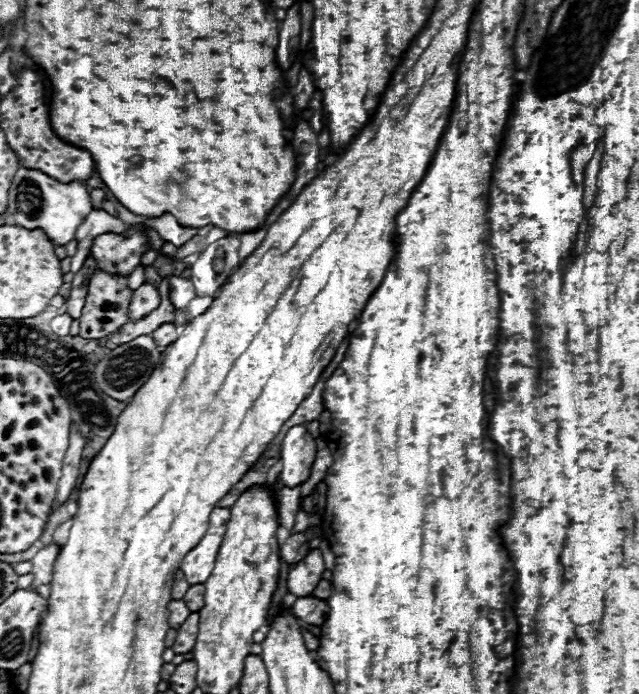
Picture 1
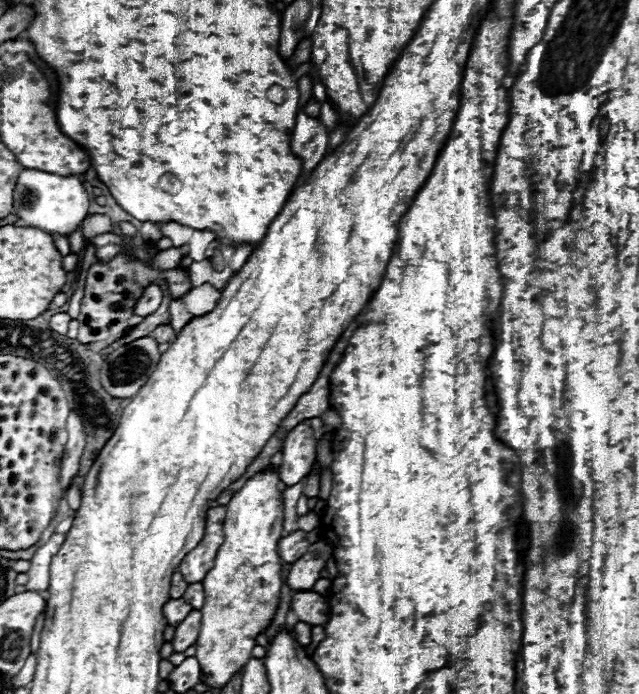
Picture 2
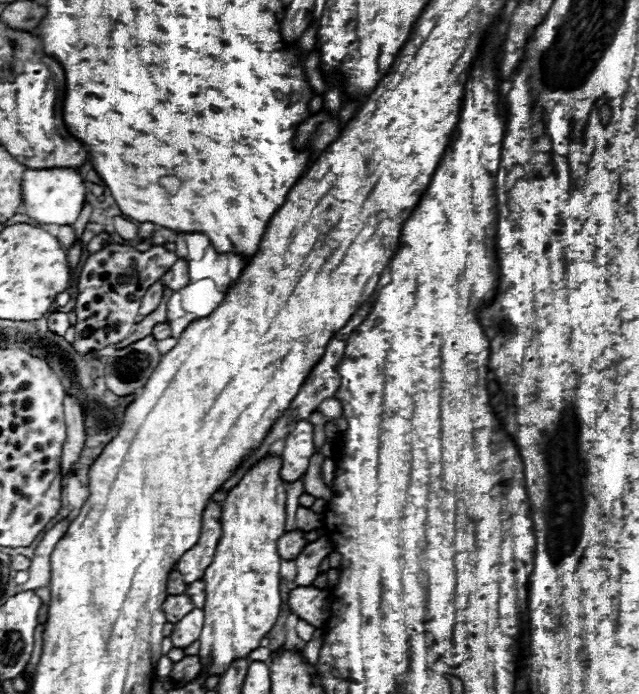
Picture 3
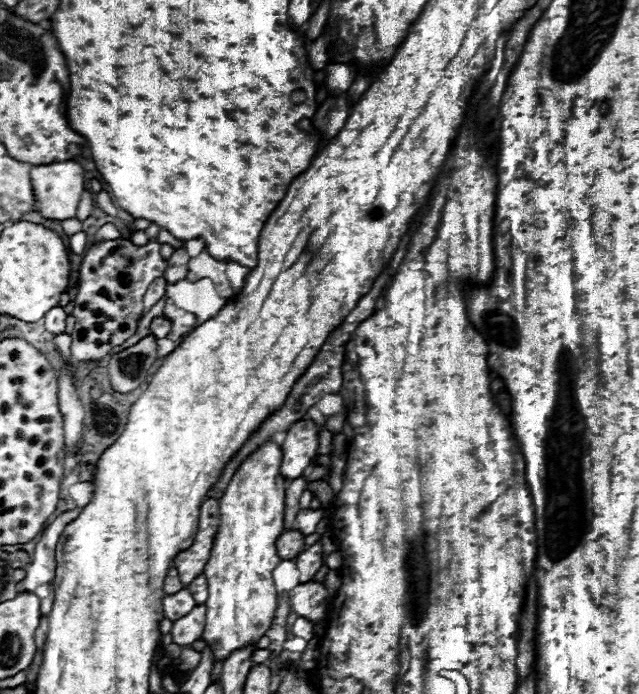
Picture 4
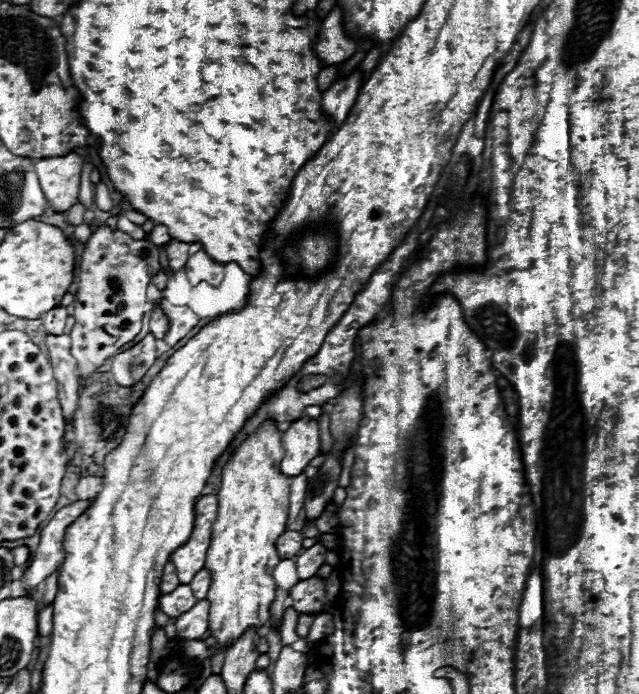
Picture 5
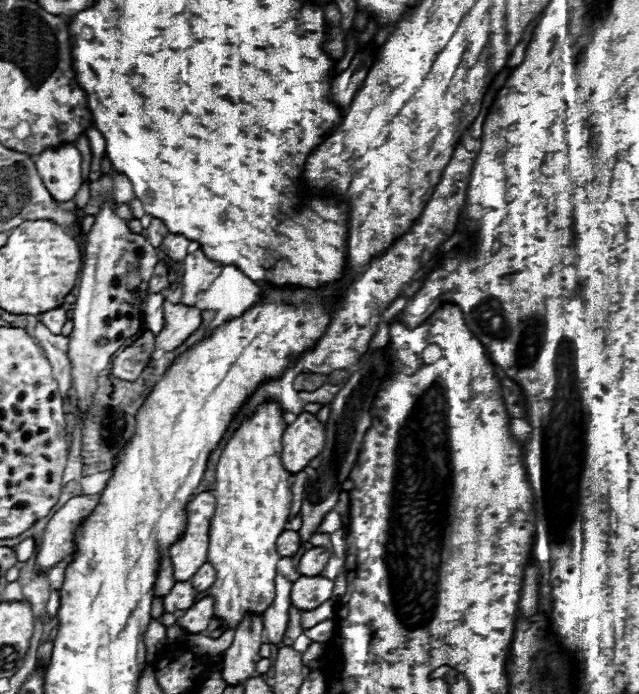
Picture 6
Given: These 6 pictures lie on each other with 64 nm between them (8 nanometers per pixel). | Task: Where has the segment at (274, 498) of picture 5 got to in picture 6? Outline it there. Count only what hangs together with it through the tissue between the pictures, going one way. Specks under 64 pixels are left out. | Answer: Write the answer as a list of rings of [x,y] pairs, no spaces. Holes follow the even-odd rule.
[[[274,402],[258,406],[256,414],[244,420],[240,428],[230,436],[218,460],[216,484],[212,490],[212,494],[216,496],[216,510],[210,522],[208,564],[216,570],[216,582],[210,586],[210,598],[214,600],[214,618],[218,618],[220,626],[226,630],[236,630],[246,614],[264,616],[264,610],[274,600],[276,562],[280,560],[276,552],[276,538],[284,532],[292,506],[292,492],[290,492],[292,474],[284,470],[280,460],[282,434],[284,434],[284,418],[280,406]]]

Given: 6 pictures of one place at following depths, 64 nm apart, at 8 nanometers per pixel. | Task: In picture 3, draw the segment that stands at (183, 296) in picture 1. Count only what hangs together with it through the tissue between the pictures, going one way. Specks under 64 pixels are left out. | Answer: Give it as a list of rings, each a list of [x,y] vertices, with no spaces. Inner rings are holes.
[[[176,260],[176,264],[162,276],[162,280],[172,292],[178,292],[180,288],[188,286],[188,262],[184,260]]]

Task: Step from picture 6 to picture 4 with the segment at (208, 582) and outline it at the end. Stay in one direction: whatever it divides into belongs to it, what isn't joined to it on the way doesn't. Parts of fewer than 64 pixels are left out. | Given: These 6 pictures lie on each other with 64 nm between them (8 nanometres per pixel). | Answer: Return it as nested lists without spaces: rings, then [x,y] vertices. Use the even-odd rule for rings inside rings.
[[[198,576],[190,586],[188,586],[192,598],[196,600],[196,604],[204,604],[206,598],[208,598],[208,582],[206,582],[206,576]]]

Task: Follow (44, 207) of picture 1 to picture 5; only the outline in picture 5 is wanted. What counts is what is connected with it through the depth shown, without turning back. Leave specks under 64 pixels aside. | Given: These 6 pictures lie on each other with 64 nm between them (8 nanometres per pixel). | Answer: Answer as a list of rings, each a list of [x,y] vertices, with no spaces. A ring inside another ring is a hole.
[[[76,152],[38,160],[34,162],[34,172],[52,212],[68,212],[78,202],[82,158]]]

